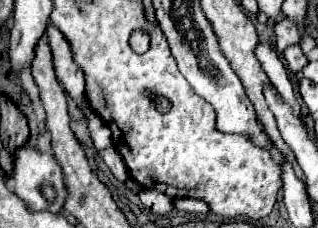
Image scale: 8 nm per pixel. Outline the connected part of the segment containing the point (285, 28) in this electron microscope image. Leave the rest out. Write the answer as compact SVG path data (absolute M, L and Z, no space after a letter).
M282 18L280 22L276 22L274 34L276 34L276 48L280 52L286 50L290 44L298 44L300 42L300 32L298 32L296 24L292 20L288 20L288 18Z

